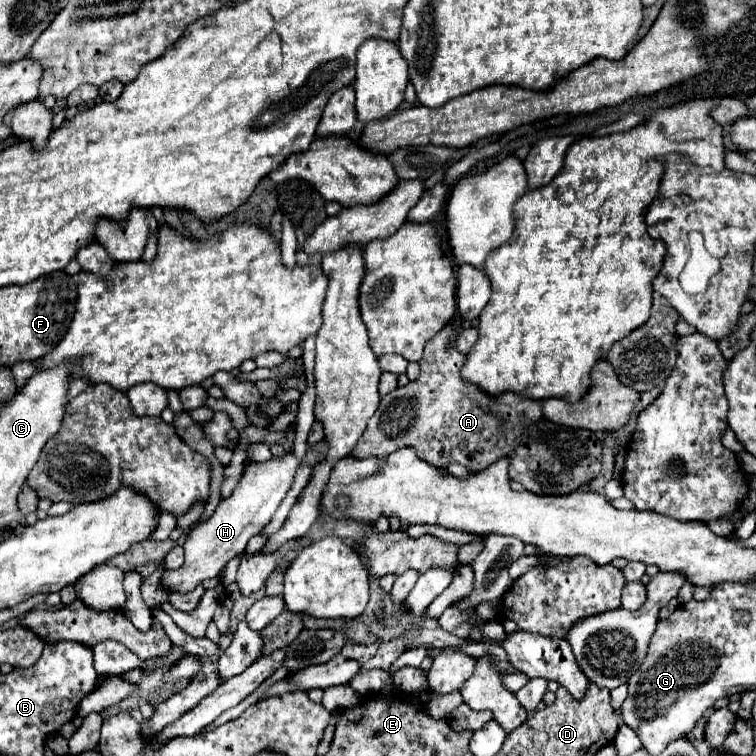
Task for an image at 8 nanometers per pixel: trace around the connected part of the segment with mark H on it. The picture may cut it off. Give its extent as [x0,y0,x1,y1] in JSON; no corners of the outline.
[161,441,329,593]

